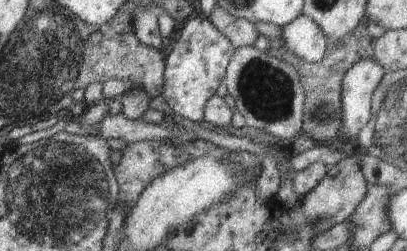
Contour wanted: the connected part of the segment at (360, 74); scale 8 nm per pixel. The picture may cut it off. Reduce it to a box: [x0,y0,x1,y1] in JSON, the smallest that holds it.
[338,58,386,146]

